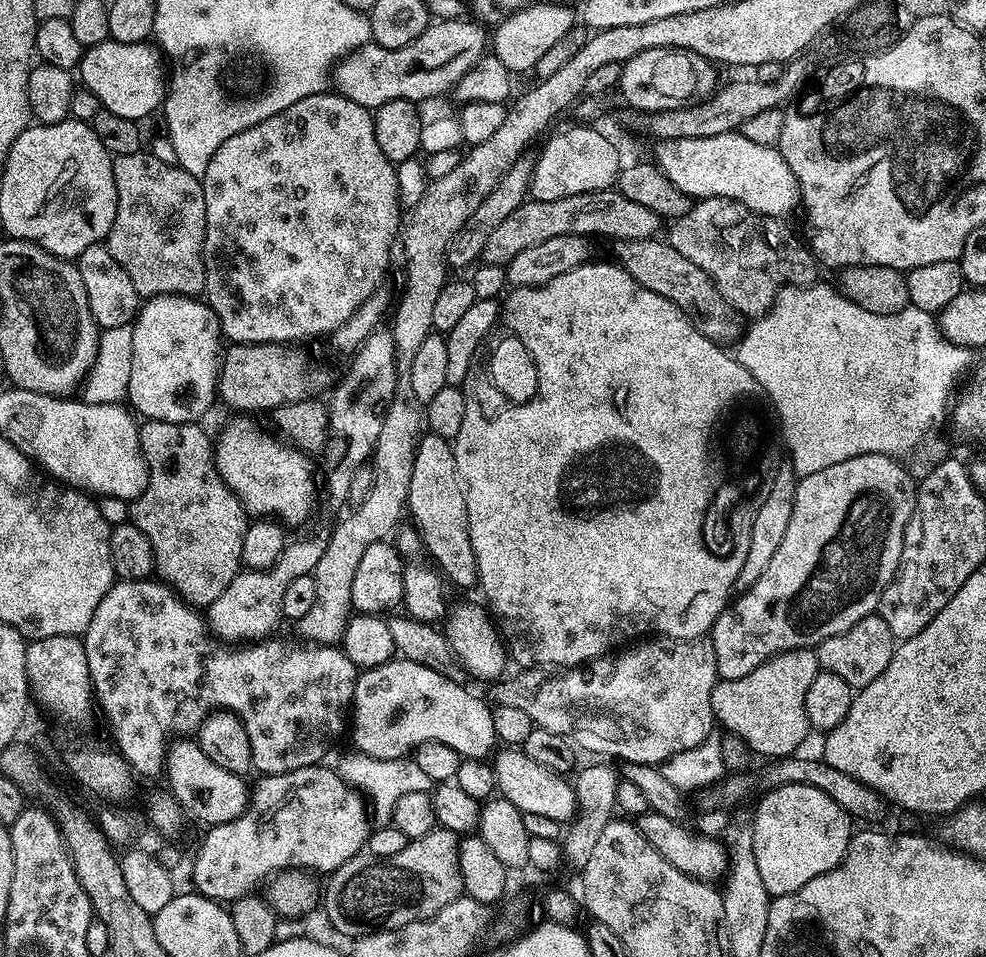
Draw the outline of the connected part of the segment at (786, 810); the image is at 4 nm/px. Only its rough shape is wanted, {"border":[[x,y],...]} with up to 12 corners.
{"border":[[805,784],[750,817],[769,897],[834,870],[853,817]]}

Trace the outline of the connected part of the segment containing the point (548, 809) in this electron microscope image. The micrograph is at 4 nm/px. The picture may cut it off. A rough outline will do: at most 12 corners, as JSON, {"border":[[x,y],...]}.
{"border":[[516,746],[491,761],[519,812],[575,817],[576,789]]}

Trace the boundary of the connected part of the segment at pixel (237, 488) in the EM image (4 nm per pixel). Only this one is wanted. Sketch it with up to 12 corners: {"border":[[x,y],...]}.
{"border":[[248,414],[214,440],[249,517],[284,526],[316,508],[311,459]]}

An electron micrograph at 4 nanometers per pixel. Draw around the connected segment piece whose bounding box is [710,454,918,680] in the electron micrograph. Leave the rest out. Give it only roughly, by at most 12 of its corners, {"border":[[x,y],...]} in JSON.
{"border":[[862,454],[796,482],[712,623],[720,680],[880,607],[917,481]]}

